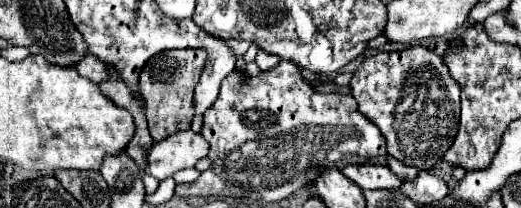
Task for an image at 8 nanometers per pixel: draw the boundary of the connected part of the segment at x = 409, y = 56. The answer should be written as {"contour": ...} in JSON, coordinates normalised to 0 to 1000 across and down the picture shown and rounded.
{"contour":[[[787,226],[775,245],[737,255],[726,245],[699,284],[699,303],[679,341],[672,389],[672,447],[687,486],[687,524],[726,601],[745,688],[745,745],[764,764],[775,793],[798,813],[829,813],[841,774],[848,774],[852,736],[864,716],[883,563],[883,409],[868,389],[852,293],[818,226]]]}

